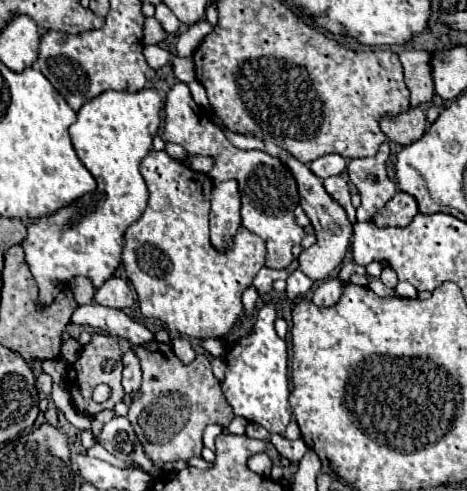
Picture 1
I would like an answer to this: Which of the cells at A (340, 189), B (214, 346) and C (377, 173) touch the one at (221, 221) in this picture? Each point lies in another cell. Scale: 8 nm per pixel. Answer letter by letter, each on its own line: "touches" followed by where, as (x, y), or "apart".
A: apart
B: apart
C: apart

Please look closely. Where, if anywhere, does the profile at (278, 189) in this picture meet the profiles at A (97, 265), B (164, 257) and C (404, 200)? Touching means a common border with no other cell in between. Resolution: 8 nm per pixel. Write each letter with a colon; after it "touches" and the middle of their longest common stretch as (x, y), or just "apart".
A: touches (162, 119)
B: touches (262, 241)
C: apart

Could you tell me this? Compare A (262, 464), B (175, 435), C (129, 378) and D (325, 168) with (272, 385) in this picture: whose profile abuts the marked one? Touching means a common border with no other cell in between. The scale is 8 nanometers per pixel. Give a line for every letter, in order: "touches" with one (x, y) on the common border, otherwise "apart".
A: apart
B: touches (226, 400)
C: apart
D: apart

